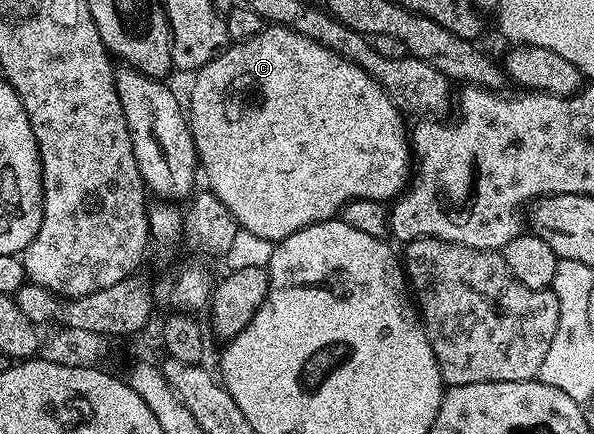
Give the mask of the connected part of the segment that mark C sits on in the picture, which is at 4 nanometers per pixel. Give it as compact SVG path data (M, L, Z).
M277 25L263 26L262 32L251 39L243 39L227 46L208 65L204 65L193 76L194 88L190 91L188 103L188 122L190 134L194 136L194 150L198 153L201 170L206 170L209 190L214 192L232 213L239 228L258 239L281 241L300 229L314 223L333 220L346 204L353 199L393 200L402 194L412 171L412 143L408 138L408 123L402 120L398 112L399 104L391 99L390 94L375 81L371 75L356 64L348 62L342 55L337 55L323 43L302 35L290 27Z

